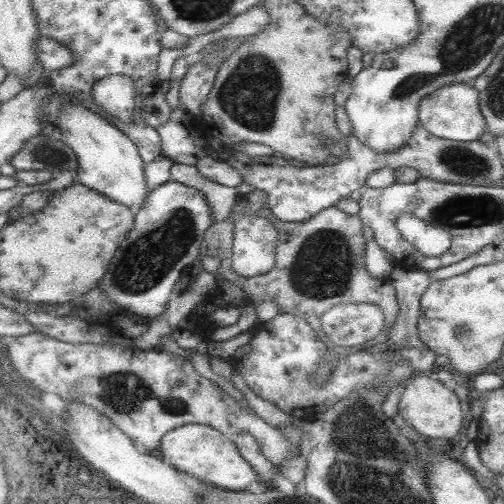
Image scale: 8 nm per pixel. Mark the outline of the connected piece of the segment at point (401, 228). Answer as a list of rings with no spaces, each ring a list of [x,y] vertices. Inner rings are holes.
[[[401,212],[395,220],[395,229],[401,237],[426,257],[441,256],[451,244],[451,235],[445,229],[430,225],[411,212]]]

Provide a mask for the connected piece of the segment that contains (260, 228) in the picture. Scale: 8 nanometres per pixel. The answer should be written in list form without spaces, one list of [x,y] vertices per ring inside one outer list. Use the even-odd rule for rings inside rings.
[[[231,208],[233,240],[229,268],[239,278],[265,274],[274,263],[277,231],[265,218]]]

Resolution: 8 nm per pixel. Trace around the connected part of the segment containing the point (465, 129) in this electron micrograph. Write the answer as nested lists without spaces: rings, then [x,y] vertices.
[[[463,83],[447,84],[429,92],[417,106],[418,126],[431,136],[457,142],[476,141],[485,132],[485,121],[479,111],[478,92]]]

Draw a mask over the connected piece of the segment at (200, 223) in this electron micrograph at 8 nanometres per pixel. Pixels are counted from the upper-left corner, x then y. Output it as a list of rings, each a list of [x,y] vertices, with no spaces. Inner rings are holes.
[[[169,180],[148,191],[134,214],[133,226],[117,245],[99,282],[106,298],[144,320],[162,314],[183,270],[199,256],[203,233],[211,223],[211,209],[199,190]]]

